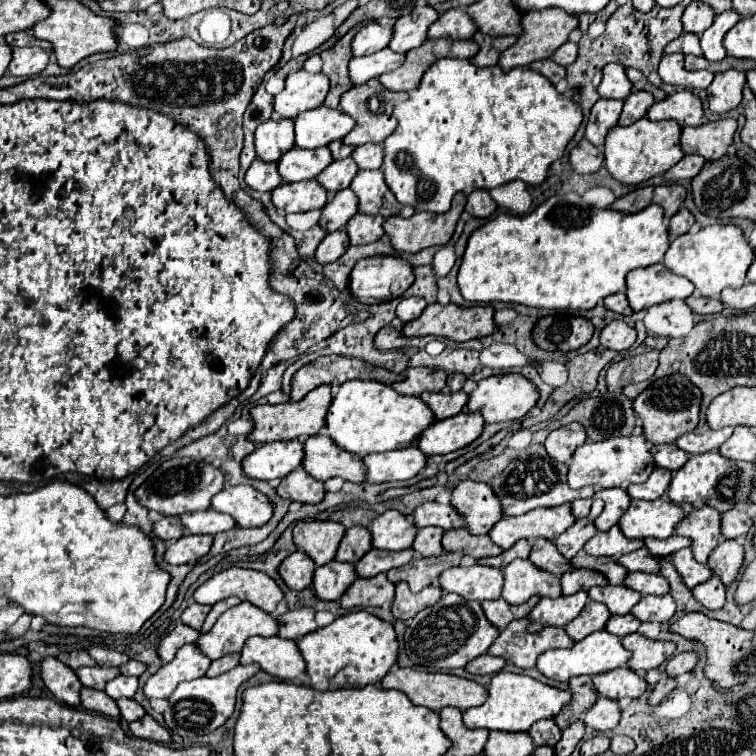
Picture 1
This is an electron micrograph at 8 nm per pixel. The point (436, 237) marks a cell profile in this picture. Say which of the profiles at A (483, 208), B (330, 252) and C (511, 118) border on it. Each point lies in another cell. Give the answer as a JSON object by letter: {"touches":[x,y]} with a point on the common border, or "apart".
{"A":{"touches":[465,202]},"B":"apart","C":{"touches":[444,211]}}

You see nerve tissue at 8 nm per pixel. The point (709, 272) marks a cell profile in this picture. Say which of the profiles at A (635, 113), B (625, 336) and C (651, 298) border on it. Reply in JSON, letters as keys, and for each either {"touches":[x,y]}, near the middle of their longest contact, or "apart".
{"A":"apart","B":"apart","C":{"touches":[680,275]}}

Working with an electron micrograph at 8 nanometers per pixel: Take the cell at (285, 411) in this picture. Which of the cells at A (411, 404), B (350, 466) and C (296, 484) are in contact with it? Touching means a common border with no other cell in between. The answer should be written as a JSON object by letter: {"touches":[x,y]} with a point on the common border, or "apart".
{"A":{"touches":[327,412]},"B":{"touches":[313,434]},"C":"apart"}

